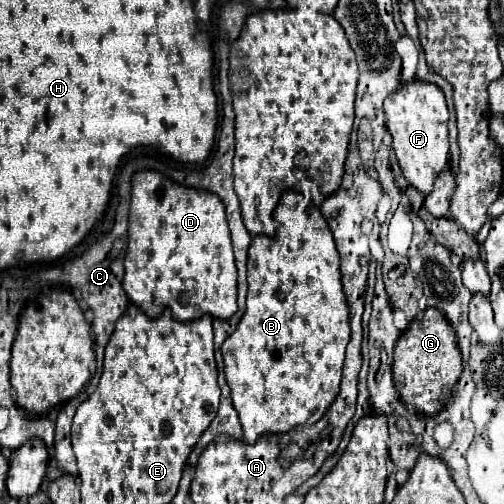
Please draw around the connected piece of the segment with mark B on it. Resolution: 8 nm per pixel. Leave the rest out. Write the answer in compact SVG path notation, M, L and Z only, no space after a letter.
M286 190L280 196L280 202L274 210L274 220L278 222L278 230L274 236L266 234L256 234L252 238L252 244L248 248L248 296L246 296L246 312L240 318L236 330L224 340L222 346L222 358L224 358L224 372L226 372L226 382L232 390L232 402L234 408L240 416L240 424L244 428L244 440L246 442L256 442L260 434L272 432L288 432L294 426L300 424L314 424L322 418L326 408L332 404L340 390L340 376L342 376L342 364L344 364L344 352L346 344L350 340L350 326L348 326L348 304L346 296L342 292L342 282L340 282L340 258L334 246L334 236L332 230L328 230L328 222L324 222L324 216L320 214L318 206L312 206L312 202L304 200L304 196L296 190Z

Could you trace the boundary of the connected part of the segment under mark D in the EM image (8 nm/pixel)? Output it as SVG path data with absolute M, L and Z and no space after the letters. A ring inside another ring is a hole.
M138 170L130 186L130 218L128 218L128 250L124 258L122 288L128 298L150 318L164 308L172 310L178 320L194 320L202 314L230 318L236 306L236 266L226 224L226 210L220 198L208 190L186 188L168 180L156 170Z

